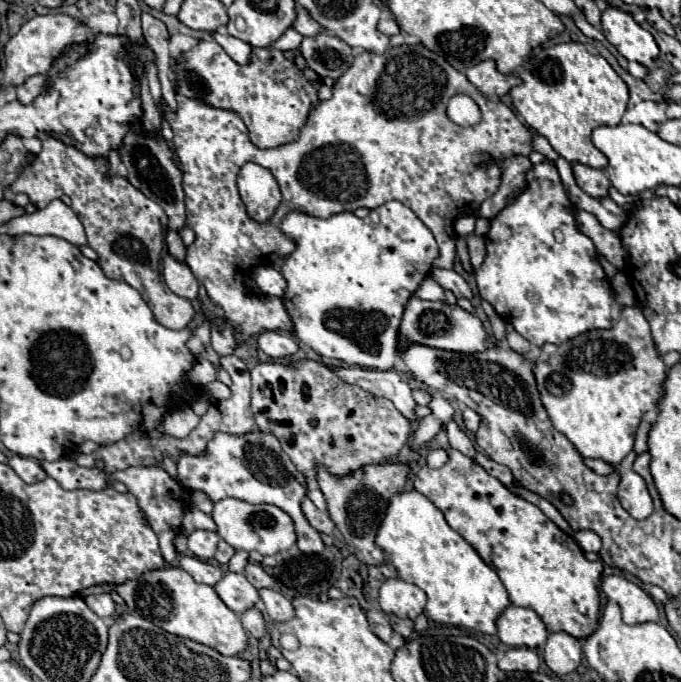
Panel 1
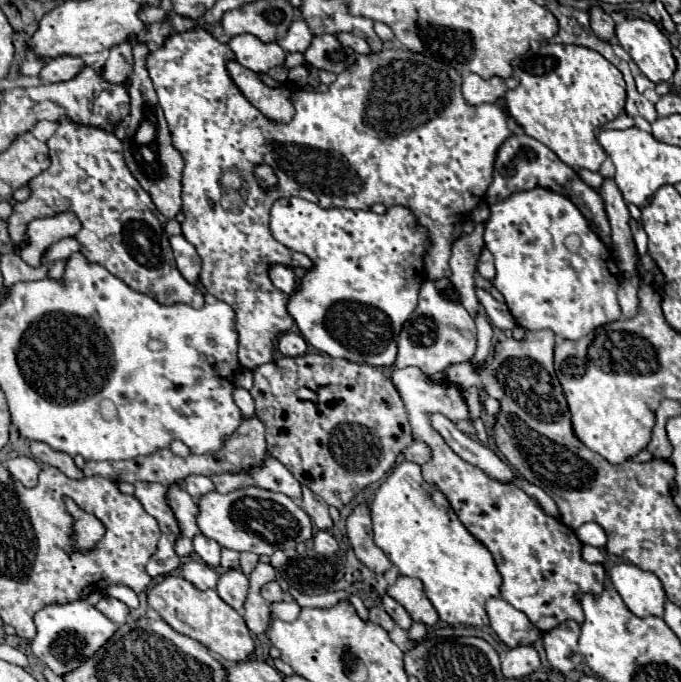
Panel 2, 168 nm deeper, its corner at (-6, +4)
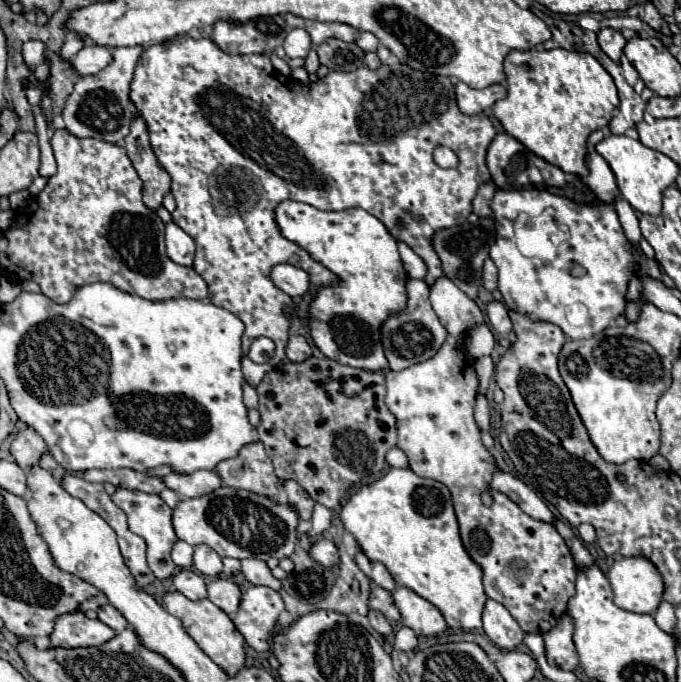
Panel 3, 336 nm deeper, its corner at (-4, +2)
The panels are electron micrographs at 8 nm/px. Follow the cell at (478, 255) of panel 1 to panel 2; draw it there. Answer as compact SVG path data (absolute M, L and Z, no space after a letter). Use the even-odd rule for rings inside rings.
M483 247L481 249L481 257L479 257L479 261L477 261L477 271L481 273L481 277L485 277L485 279L493 279L493 275L495 275L495 267L493 267L493 255L487 251L487 247Z

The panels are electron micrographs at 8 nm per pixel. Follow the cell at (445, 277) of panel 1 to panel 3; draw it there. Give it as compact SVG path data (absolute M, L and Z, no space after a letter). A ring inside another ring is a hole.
M491 301L487 305L487 317L493 325L493 329L499 333L499 335L507 335L511 331L511 319L509 319L509 313L507 313L507 307L499 301Z

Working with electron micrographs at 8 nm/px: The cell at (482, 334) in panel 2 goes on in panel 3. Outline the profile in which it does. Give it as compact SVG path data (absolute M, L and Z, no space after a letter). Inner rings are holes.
M481 357L475 361L475 369L477 369L477 377L479 377L479 393L485 393L495 365L493 365L491 357Z

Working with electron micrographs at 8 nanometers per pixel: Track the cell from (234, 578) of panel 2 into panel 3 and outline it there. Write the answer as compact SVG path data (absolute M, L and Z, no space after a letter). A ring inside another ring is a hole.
M211 579L207 583L207 593L209 593L209 601L213 601L219 609L223 609L227 615L235 615L235 609L239 607L239 587L233 581L227 579Z

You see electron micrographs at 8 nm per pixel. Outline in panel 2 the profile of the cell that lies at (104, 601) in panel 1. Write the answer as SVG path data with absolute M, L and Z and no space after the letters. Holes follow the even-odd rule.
M101 597L99 603L95 605L103 615L107 615L113 623L117 625L123 625L127 621L127 615L129 615L129 609L125 603L121 603L119 599L113 599L113 597Z

